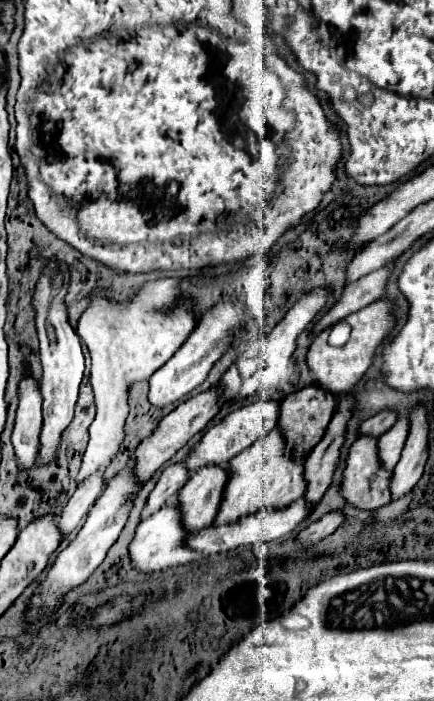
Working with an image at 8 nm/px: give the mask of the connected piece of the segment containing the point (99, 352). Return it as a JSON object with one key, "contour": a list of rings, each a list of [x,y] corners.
{"contour":[[[157,280],[149,282],[141,288],[137,300],[129,304],[109,302],[101,296],[101,292],[89,294],[89,308],[83,312],[79,320],[77,334],[87,344],[93,366],[91,366],[91,384],[95,390],[95,406],[97,416],[89,428],[89,446],[83,456],[83,464],[77,476],[77,482],[91,476],[97,468],[109,466],[109,462],[119,452],[123,442],[123,424],[129,412],[127,406],[127,390],[133,382],[149,378],[155,370],[159,370],[189,338],[189,334],[197,326],[195,316],[195,300],[181,292],[177,280]]]}

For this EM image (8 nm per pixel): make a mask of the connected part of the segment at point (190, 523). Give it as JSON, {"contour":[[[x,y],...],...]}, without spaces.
{"contour":[[[213,464],[197,468],[191,474],[189,482],[179,492],[183,524],[189,532],[213,524],[219,512],[219,504],[223,500],[227,480],[229,480],[227,468]]]}

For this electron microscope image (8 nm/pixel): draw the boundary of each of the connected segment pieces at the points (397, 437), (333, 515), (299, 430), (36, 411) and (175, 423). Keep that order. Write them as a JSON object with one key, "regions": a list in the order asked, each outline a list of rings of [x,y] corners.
{"regions":[[[[399,418],[393,428],[389,428],[385,434],[379,436],[379,454],[381,454],[381,462],[387,470],[395,468],[395,464],[399,462],[407,434],[409,434],[409,420]]],[[[329,512],[321,520],[309,524],[305,530],[301,530],[297,540],[303,542],[303,544],[315,544],[315,542],[323,540],[325,536],[333,534],[341,526],[343,520],[345,520],[345,516],[341,512]]],[[[317,384],[305,386],[289,396],[283,398],[281,402],[281,416],[279,416],[279,428],[285,432],[285,438],[289,440],[293,452],[297,454],[307,454],[325,434],[327,424],[331,422],[331,416],[335,412],[335,404],[337,404],[337,396],[323,390]]],[[[23,378],[19,384],[19,408],[13,430],[13,446],[21,468],[31,468],[37,458],[41,434],[41,392],[33,378]]],[[[201,392],[201,394],[185,400],[183,404],[179,404],[169,416],[165,416],[159,422],[155,432],[137,446],[137,450],[135,450],[135,460],[137,460],[135,474],[139,476],[139,480],[147,482],[169,458],[173,458],[177,454],[179,448],[183,448],[197,432],[201,432],[207,426],[207,422],[209,422],[209,392]]]]}

